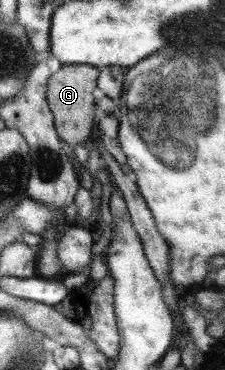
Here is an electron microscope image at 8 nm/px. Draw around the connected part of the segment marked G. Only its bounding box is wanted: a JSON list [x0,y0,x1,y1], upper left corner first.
[46,65,99,145]

